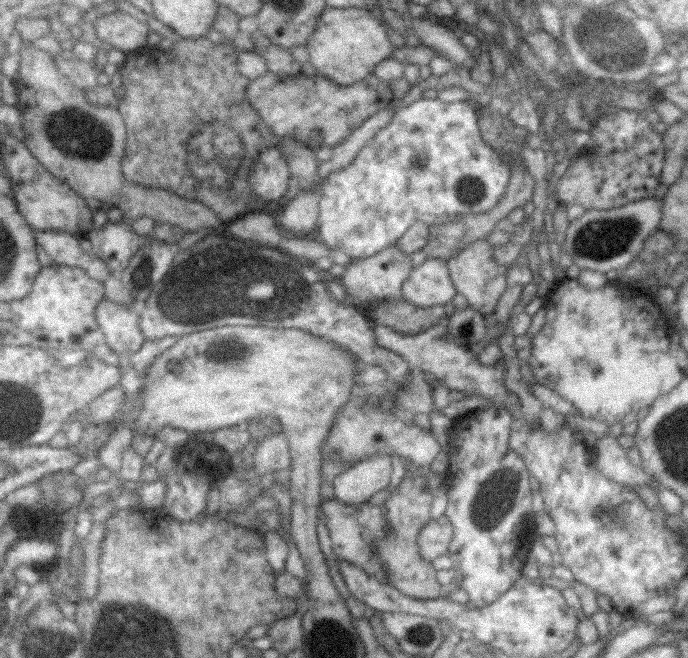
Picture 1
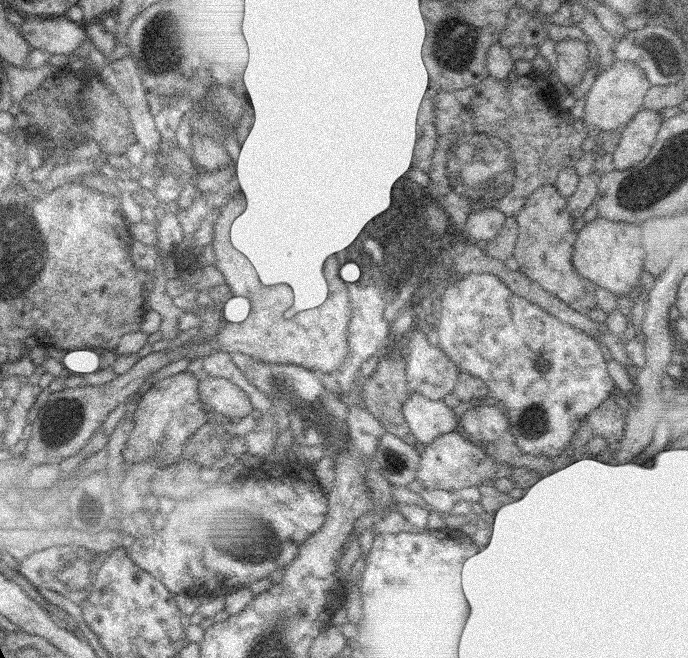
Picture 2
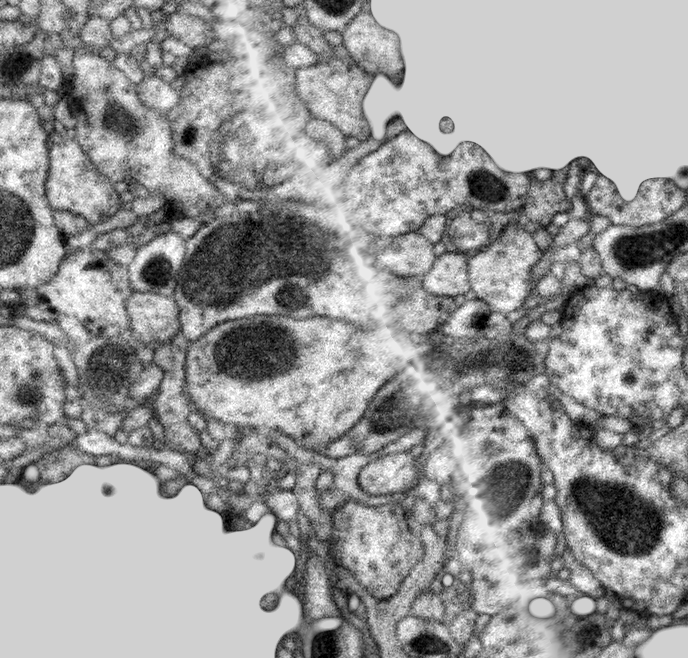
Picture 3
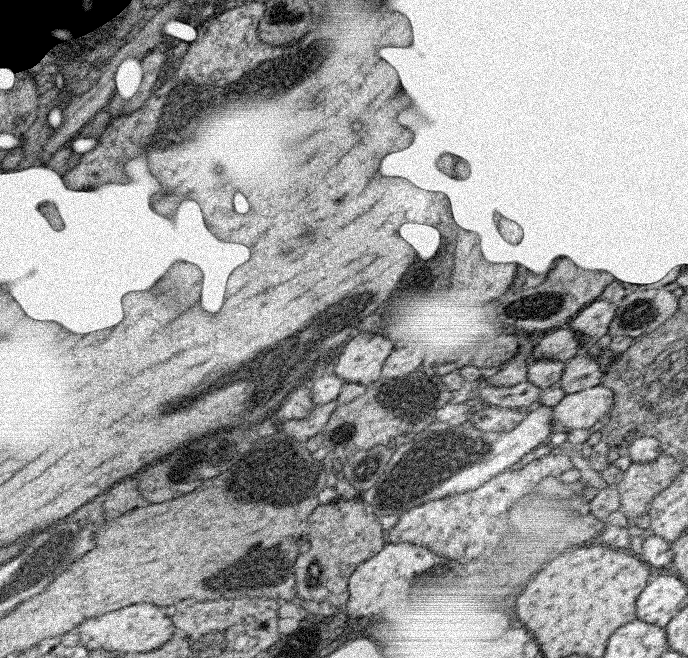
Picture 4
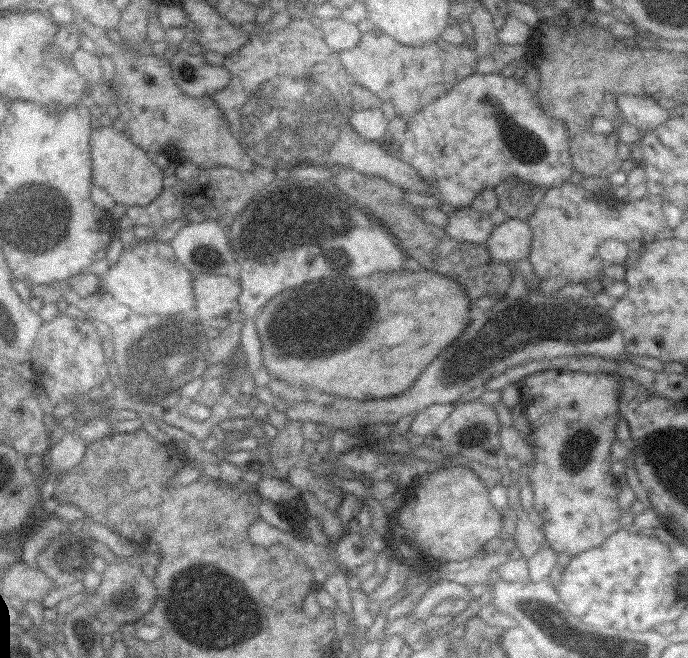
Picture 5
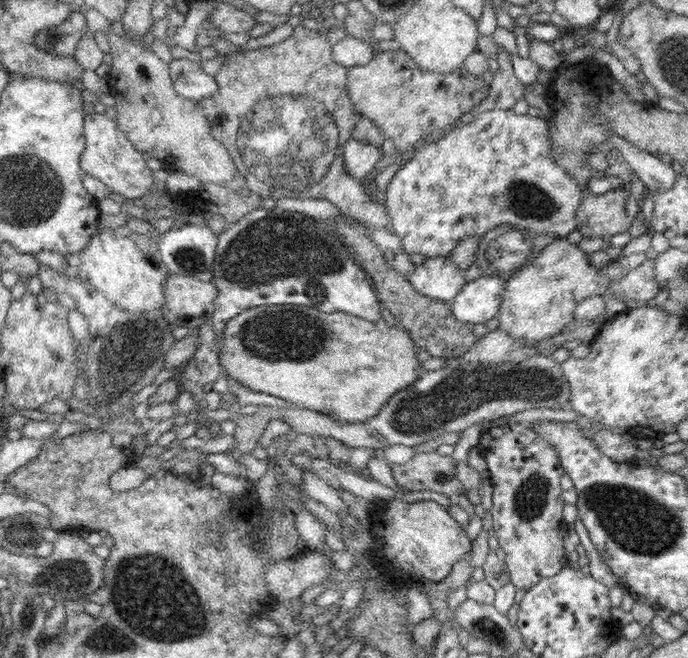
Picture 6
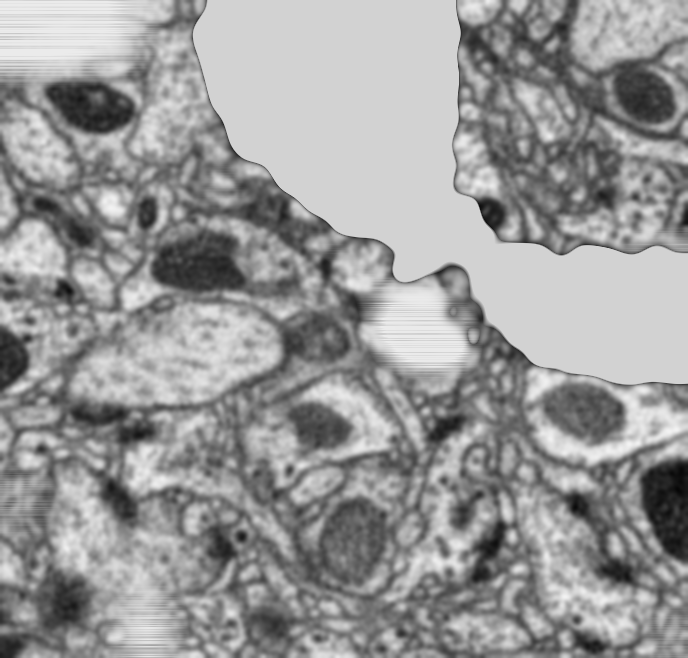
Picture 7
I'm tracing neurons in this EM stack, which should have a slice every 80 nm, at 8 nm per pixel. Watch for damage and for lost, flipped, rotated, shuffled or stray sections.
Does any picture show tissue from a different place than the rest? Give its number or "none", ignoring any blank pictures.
4

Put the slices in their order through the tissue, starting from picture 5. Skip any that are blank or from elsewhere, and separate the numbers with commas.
5, 6, 3, 2, 1, 7

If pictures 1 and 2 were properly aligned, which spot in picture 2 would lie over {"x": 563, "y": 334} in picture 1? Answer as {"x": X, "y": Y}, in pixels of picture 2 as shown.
{"x": 419, "y": 557}

